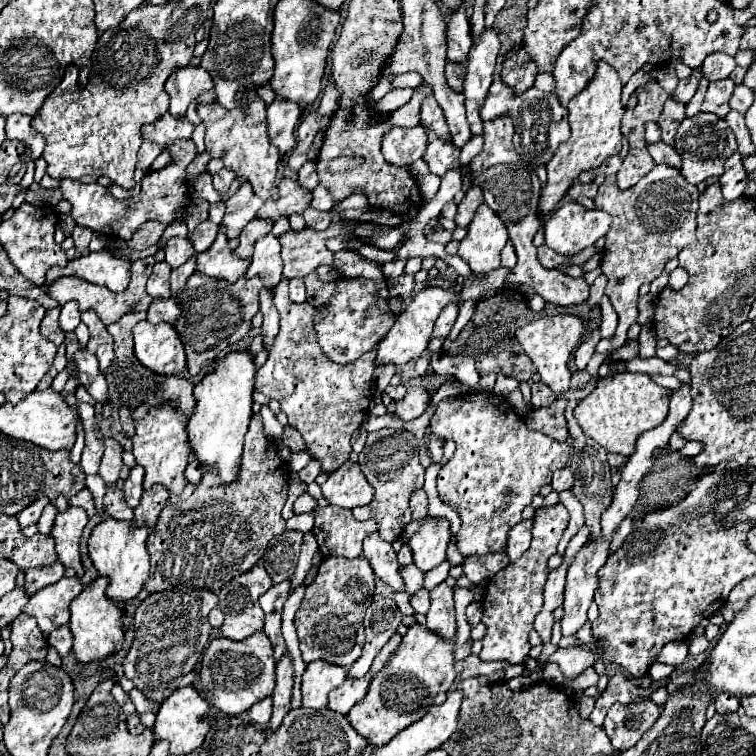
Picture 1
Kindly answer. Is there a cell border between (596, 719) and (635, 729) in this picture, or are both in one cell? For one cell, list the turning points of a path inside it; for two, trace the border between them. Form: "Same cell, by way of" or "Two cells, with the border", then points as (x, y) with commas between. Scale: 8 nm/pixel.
Two cells, with the border (602, 727), (609, 709), (615, 703), (627, 704), (637, 702), (642, 698), (651, 698)

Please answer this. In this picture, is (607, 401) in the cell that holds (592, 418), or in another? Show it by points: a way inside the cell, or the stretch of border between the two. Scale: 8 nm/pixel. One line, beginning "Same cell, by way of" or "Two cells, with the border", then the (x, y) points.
Same cell, by way of (602, 412)

